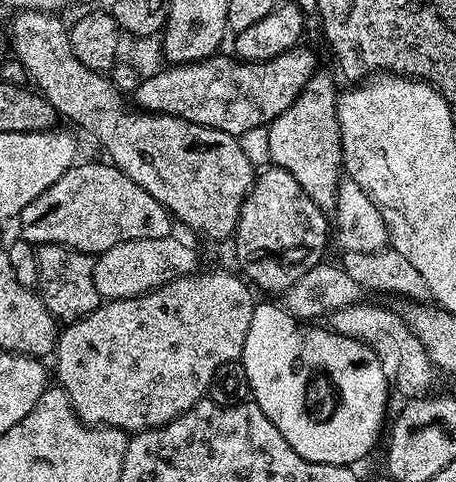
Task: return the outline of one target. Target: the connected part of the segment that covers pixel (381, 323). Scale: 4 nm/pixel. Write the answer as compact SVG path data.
M361 302L334 310L327 315L326 324L335 334L360 339L371 346L387 373L391 374L395 391L399 391L405 399L423 397L429 391L427 389L433 384L435 376L438 376L436 367L420 344L419 338L408 328L397 311L392 312L382 306Z

